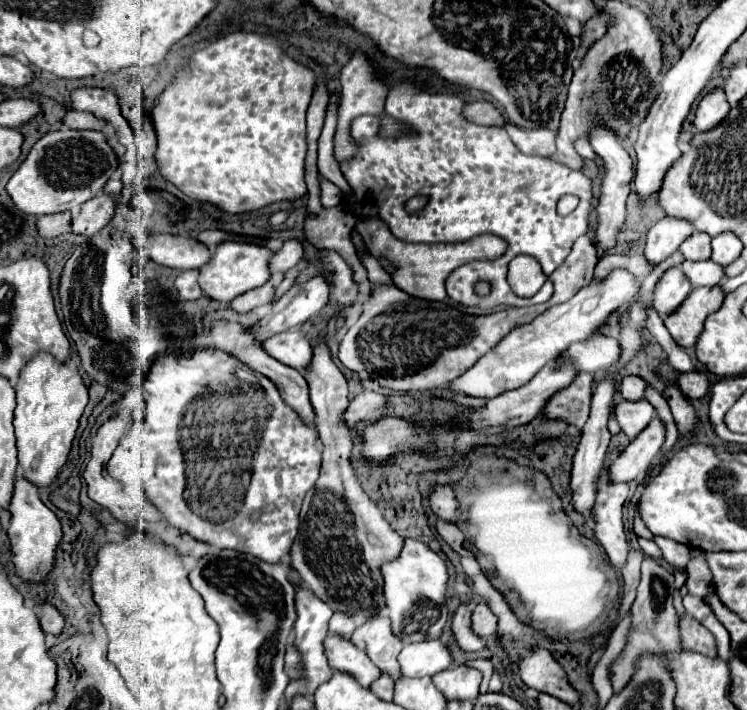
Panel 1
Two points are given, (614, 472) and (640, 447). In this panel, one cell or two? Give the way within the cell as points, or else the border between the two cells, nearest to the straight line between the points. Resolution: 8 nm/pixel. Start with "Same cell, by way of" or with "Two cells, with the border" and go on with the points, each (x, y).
Same cell, by way of (629, 462)

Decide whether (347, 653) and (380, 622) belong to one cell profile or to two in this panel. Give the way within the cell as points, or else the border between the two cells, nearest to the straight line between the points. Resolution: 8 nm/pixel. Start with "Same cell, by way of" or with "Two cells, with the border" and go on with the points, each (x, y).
Two cells, with the border (351, 639), (351, 642), (360, 648), (360, 651), (366, 652), (371, 662), (381, 672)

